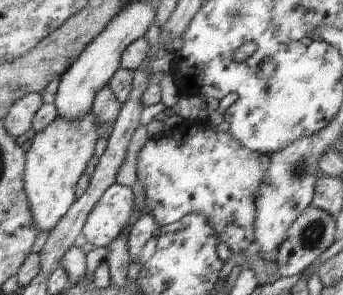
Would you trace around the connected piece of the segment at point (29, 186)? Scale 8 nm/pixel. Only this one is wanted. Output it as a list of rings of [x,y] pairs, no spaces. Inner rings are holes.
[[[88,112],[82,118],[68,120],[64,116],[58,116],[56,122],[52,122],[44,132],[36,134],[32,138],[32,148],[28,154],[28,166],[26,166],[26,190],[32,204],[32,212],[36,216],[36,226],[40,230],[50,232],[60,224],[64,216],[72,210],[72,206],[78,202],[76,188],[80,186],[80,180],[88,172],[88,164],[92,164],[96,142],[100,140],[100,118],[96,112]]]

